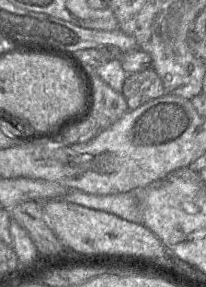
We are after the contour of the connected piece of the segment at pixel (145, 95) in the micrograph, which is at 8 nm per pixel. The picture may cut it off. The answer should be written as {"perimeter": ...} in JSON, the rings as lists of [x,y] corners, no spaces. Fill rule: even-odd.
{"perimeter":[[[153,69],[127,74],[121,93],[129,111],[166,95],[161,79]]]}

